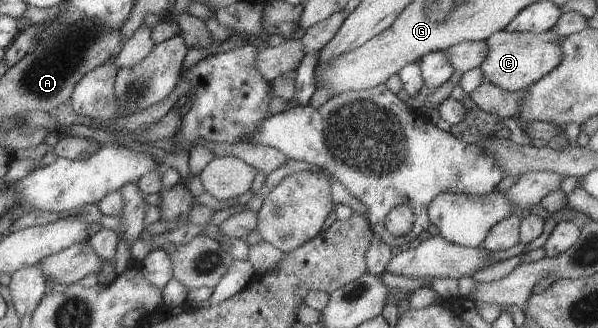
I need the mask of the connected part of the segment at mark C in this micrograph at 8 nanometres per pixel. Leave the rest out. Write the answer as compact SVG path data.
M554 27L539 33L506 32L504 29L493 33L485 40L488 52L485 61L480 65L483 79L510 92L528 88L559 65L562 60L561 39L563 36Z

